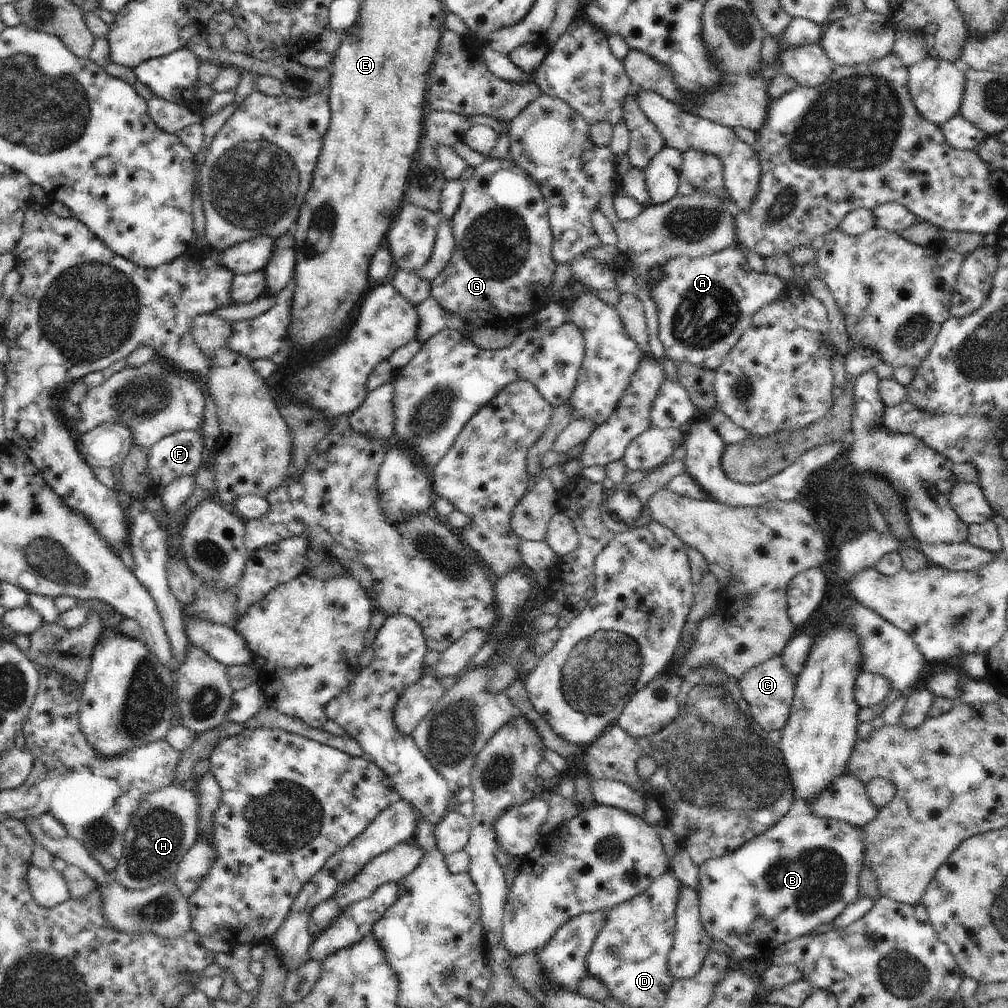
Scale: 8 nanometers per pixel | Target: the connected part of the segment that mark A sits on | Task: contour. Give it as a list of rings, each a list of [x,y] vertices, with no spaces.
[[[734,247],[701,257],[684,255],[671,258],[664,263],[663,279],[650,290],[651,298],[657,306],[658,338],[674,363],[688,361],[705,369],[716,370],[750,326],[752,315],[764,303],[780,298],[786,285],[785,280],[779,276],[752,270],[747,263],[747,256]]]

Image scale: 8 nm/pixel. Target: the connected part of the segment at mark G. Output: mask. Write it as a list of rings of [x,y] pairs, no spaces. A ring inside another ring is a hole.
[[[487,158],[464,183],[458,210],[451,218],[455,240],[452,258],[430,283],[430,294],[446,312],[470,323],[464,328],[467,333],[488,326],[512,328],[518,320],[536,314],[555,299],[550,284],[557,264],[551,253],[553,236],[548,207],[536,181],[512,160]]]

